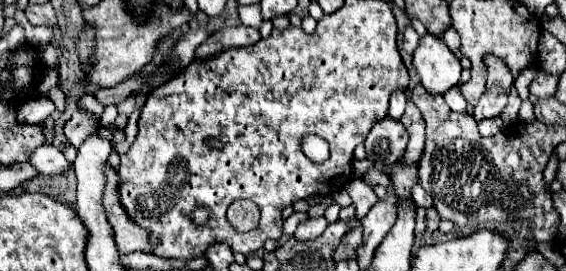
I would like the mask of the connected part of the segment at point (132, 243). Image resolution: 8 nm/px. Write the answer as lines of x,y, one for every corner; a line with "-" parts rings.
105,163
105,177
107,177
107,187
103,191
103,207
107,211
107,221
113,227
115,233
115,245
119,253
131,253
131,251
151,251
147,233
137,227
131,219
125,217
125,209
119,203
119,177
115,171

